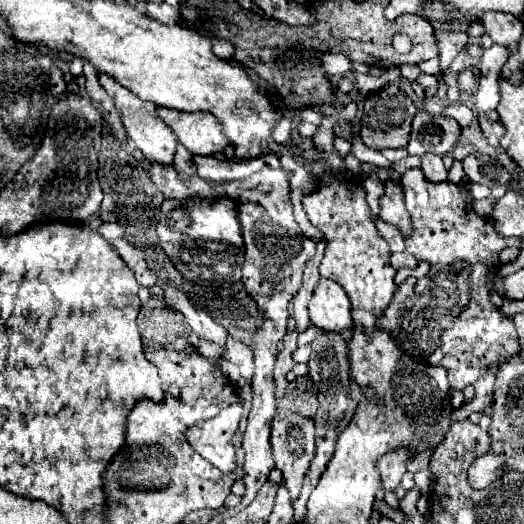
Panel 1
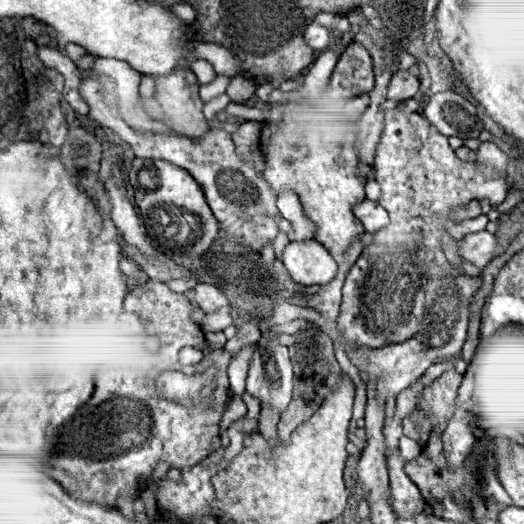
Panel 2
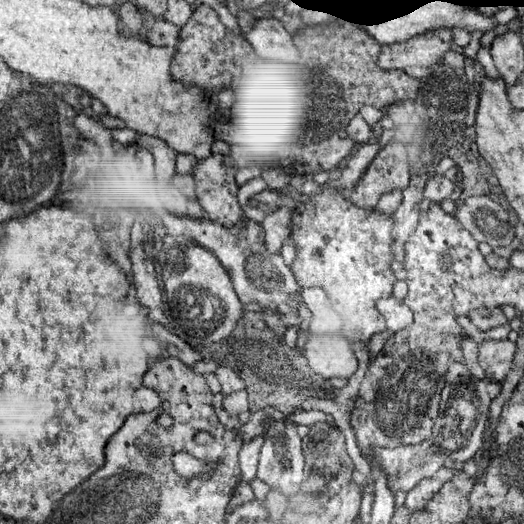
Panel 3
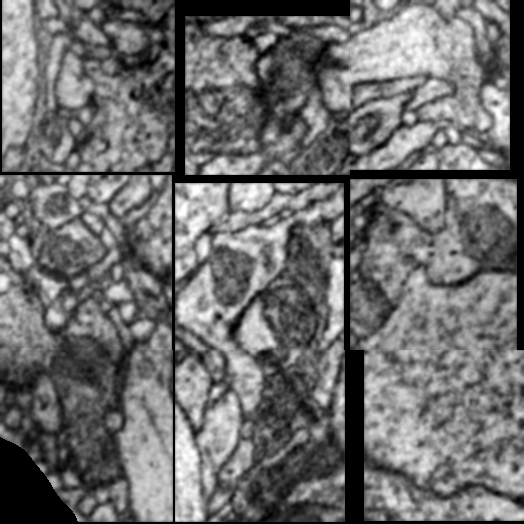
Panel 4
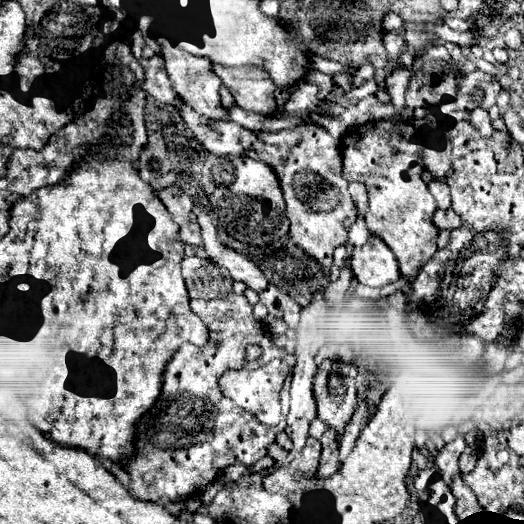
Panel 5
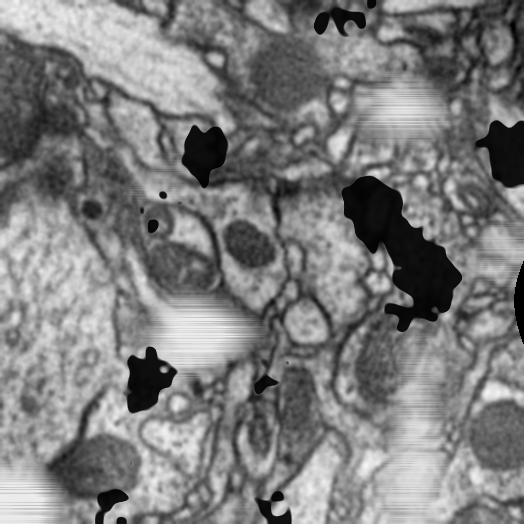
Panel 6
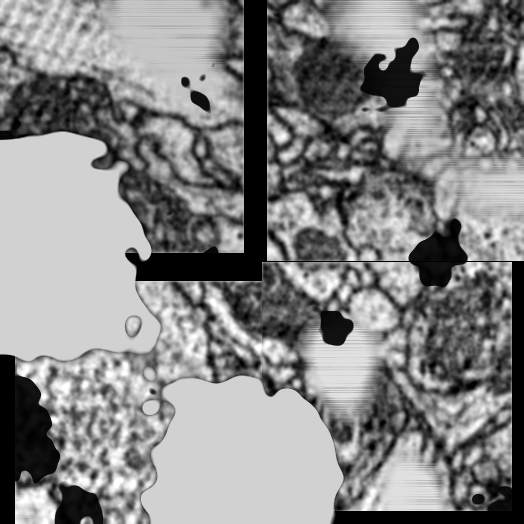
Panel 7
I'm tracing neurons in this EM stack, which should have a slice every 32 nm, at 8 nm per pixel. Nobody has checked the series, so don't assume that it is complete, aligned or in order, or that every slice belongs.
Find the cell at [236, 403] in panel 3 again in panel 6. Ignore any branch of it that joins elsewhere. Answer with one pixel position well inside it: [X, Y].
[204, 376]

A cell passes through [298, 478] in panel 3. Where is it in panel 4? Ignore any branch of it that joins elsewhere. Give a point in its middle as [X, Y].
[372, 123]

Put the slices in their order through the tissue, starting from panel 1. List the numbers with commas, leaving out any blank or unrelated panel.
1, 4, 5, 6, 7, 2, 3

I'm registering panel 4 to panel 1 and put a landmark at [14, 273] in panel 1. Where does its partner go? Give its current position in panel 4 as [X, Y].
[434, 449]

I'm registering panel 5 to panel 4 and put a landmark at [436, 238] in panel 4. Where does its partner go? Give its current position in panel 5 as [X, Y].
[217, 378]

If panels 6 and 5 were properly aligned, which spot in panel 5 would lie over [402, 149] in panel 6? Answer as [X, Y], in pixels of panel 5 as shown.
[461, 85]

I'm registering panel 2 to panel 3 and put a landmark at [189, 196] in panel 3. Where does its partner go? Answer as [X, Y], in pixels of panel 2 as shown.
[155, 116]

